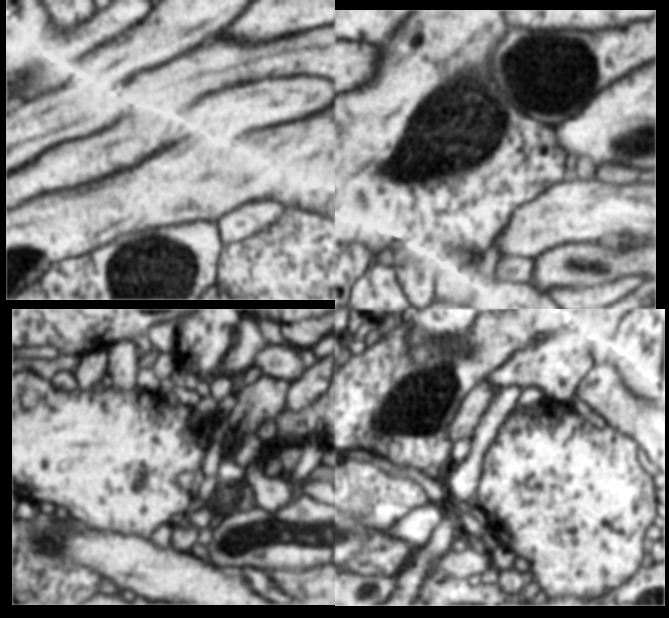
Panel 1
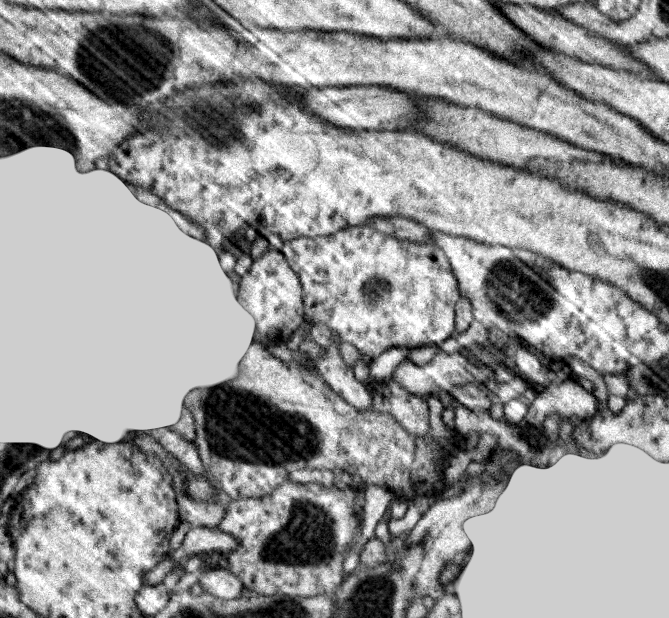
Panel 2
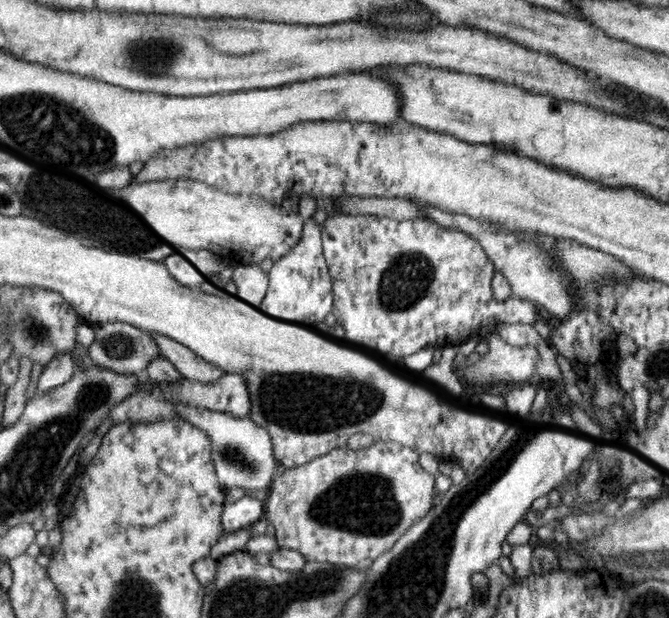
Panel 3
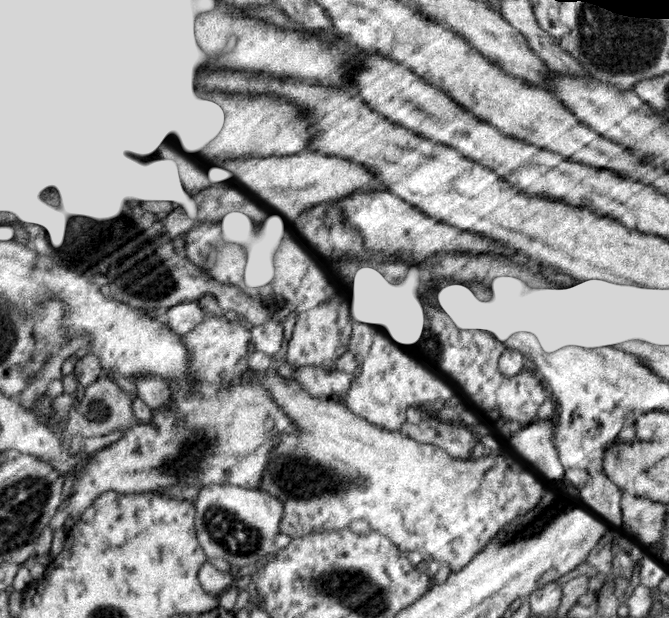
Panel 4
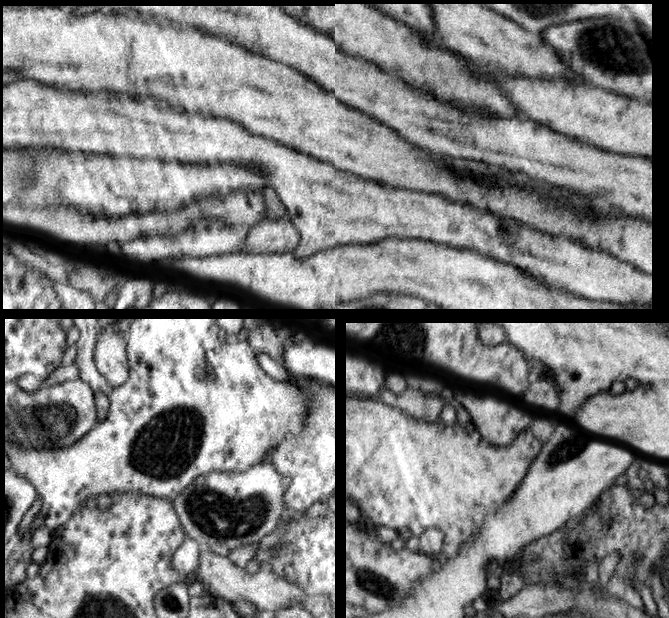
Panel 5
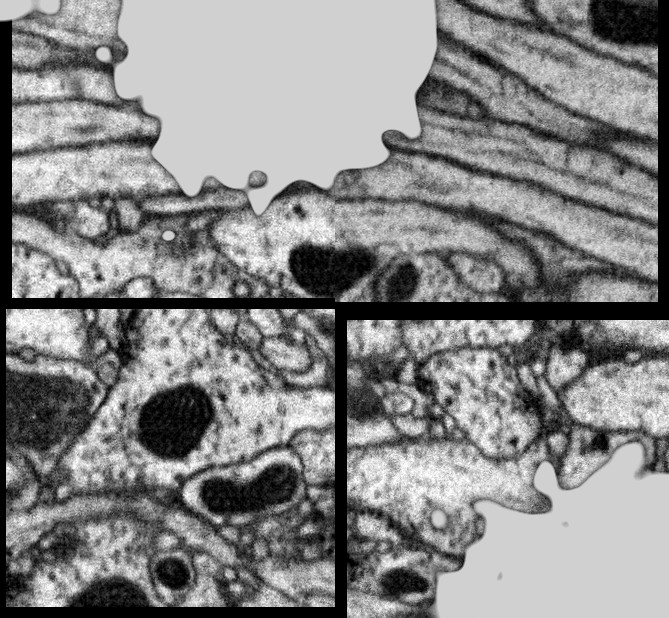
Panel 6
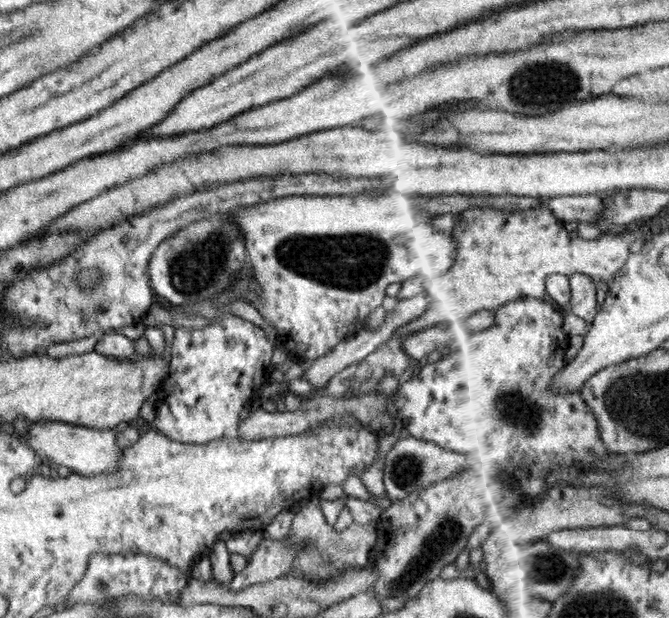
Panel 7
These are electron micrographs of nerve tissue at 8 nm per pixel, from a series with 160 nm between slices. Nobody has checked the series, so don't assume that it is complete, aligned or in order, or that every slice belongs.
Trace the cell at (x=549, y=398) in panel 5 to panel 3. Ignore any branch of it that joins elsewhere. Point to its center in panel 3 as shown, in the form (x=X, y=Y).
(x=504, y=362)

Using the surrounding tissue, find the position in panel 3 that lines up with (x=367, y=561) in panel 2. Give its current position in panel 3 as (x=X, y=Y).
(x=415, y=519)

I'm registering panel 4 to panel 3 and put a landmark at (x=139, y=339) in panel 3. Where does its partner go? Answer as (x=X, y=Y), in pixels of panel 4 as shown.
(x=134, y=396)

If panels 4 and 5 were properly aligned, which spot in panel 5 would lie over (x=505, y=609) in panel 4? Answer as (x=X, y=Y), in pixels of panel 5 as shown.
(x=492, y=575)

